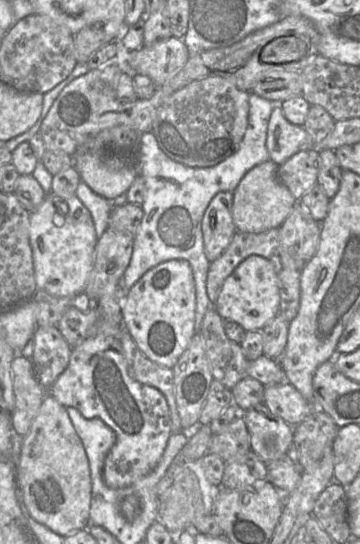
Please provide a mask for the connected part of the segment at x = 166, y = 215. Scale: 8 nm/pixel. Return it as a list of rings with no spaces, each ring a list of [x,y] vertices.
[[[250,92],[248,126],[238,149],[212,167],[194,168],[176,162],[160,149],[152,132],[140,134],[139,175],[145,183],[144,200],[141,203],[144,215],[134,236],[130,263],[119,282],[119,298],[122,301],[126,292],[149,269],[167,260],[187,260],[193,272],[196,289],[195,333],[200,333],[203,318],[213,307],[206,288],[210,262],[204,250],[203,216],[217,193],[233,192],[249,170],[269,160],[266,148],[267,128],[275,104]]]

